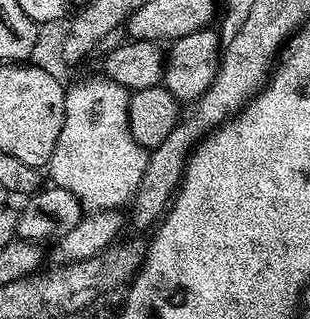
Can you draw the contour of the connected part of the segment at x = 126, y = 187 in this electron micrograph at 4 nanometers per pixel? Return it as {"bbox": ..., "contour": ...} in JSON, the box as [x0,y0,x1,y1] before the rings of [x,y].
{"bbox":[46,78,148,213],"contour":[[[99,78],[84,79],[65,90],[66,113],[62,121],[62,133],[58,133],[58,145],[54,145],[54,153],[46,164],[47,174],[48,171],[52,174],[51,182],[74,193],[80,206],[88,213],[123,208],[138,189],[138,181],[142,181],[148,160],[148,151],[138,145],[138,141],[134,141],[128,128],[128,88],[118,85],[110,78]]]}

